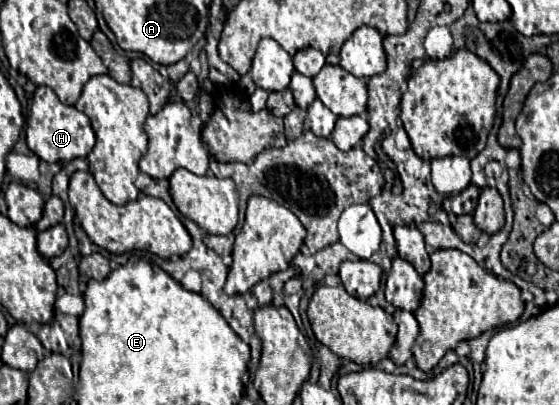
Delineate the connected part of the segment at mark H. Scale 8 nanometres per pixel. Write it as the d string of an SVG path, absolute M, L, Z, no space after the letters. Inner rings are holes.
M39 86L33 94L33 104L27 118L27 144L45 162L69 162L89 154L89 150L95 146L95 132L83 112L79 112L75 106L63 104L51 88Z

